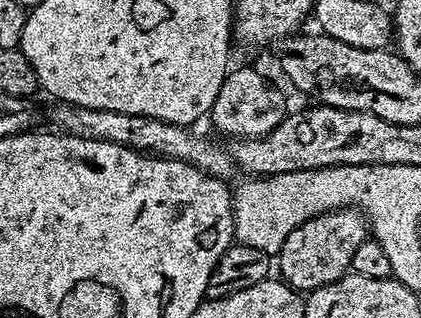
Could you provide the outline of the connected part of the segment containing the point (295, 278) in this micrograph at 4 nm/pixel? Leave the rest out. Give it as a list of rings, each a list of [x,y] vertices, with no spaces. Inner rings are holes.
[[[354,209],[330,211],[313,217],[285,237],[285,245],[277,256],[277,271],[282,282],[300,293],[310,293],[318,287],[337,281],[351,271],[353,252],[361,241],[369,238],[367,220]],[[283,274],[283,275],[282,275]]]

